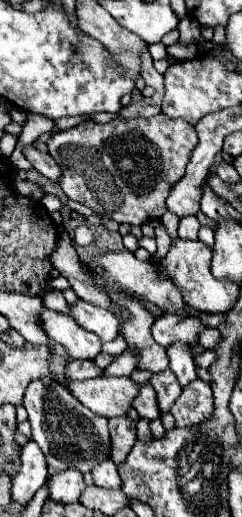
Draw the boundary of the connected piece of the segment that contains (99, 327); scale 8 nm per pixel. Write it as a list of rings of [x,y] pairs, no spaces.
[[[78,300],[70,310],[72,310],[72,318],[82,328],[100,336],[102,342],[110,342],[118,336],[118,320],[108,310],[84,300]]]

